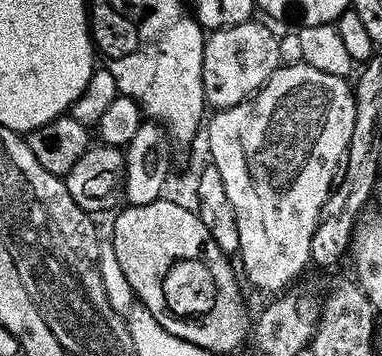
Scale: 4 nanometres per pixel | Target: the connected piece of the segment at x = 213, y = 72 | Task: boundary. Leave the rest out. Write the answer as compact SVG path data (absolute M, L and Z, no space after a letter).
M254 22L236 24L230 28L218 28L210 31L205 37L205 49L203 50L203 90L205 91L205 103L210 109L220 110L241 104L256 93L269 81L269 76L278 68L281 62L281 41L270 30Z

